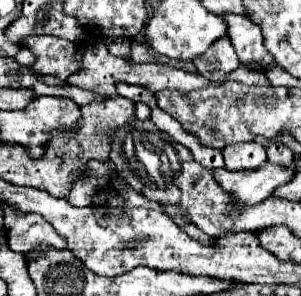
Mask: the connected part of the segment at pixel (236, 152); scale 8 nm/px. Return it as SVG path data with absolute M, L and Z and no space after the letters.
M245 142L245 144L231 144L229 148L223 148L225 168L235 170L255 170L261 168L261 164L267 162L265 148L259 142Z

